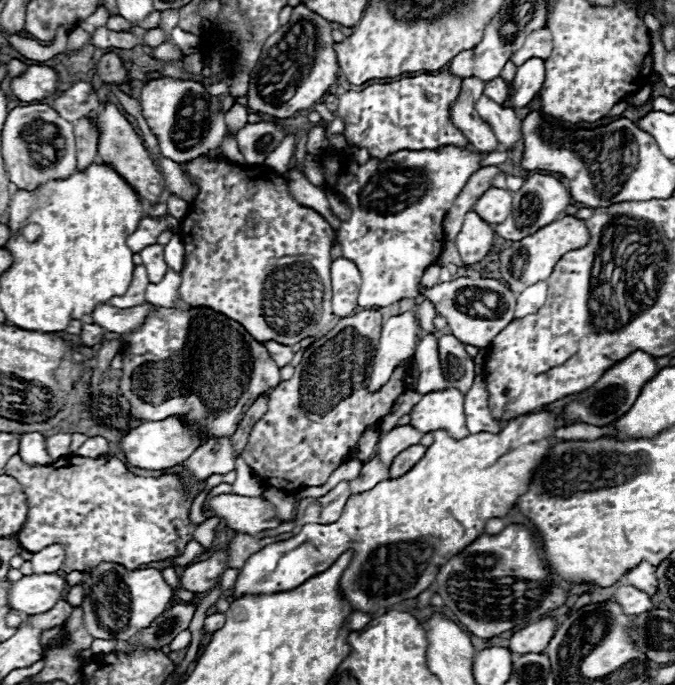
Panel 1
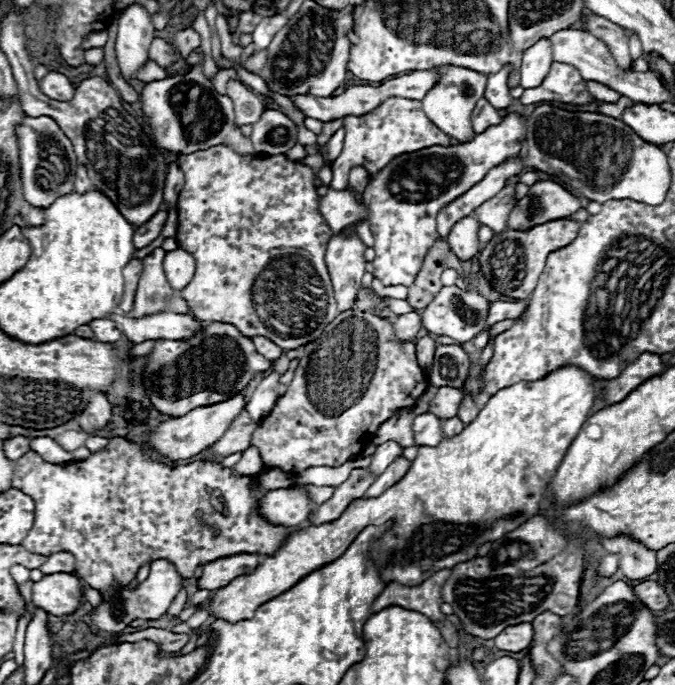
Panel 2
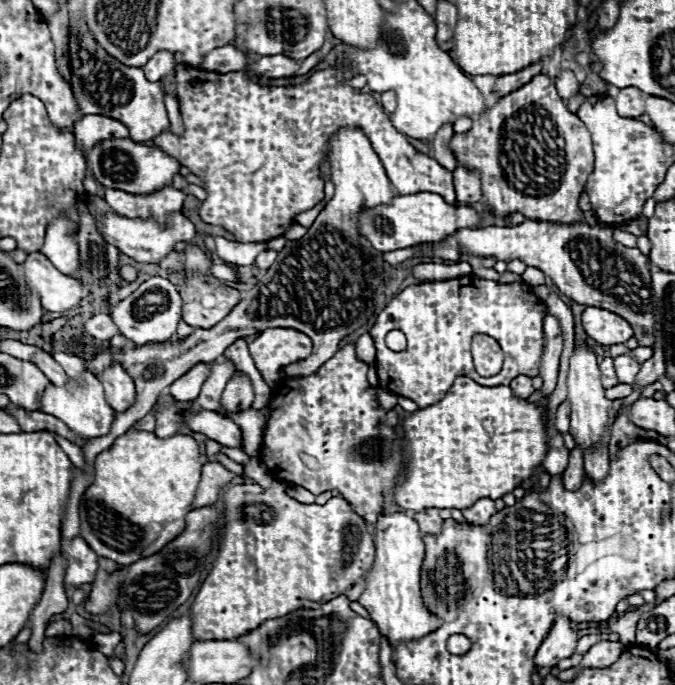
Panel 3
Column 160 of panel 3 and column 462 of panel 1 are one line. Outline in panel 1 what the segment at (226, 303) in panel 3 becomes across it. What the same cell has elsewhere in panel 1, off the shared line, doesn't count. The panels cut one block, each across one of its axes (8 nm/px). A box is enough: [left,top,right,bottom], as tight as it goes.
[440,242,466,266]

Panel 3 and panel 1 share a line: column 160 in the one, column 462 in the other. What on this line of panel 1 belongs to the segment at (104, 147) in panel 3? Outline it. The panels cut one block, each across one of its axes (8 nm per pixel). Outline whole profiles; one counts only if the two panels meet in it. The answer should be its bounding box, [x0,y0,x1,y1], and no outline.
[320,146,482,308]

